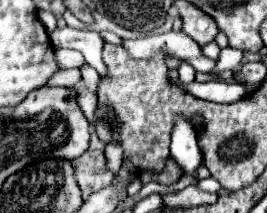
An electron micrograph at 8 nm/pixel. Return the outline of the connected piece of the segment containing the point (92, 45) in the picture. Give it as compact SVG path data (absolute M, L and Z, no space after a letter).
M62 28L62 30L54 30L50 34L50 40L54 46L62 46L62 48L74 48L78 52L82 52L84 60L98 70L100 76L106 75L106 66L102 62L102 46L104 40L98 32L92 30L72 30L72 28Z

